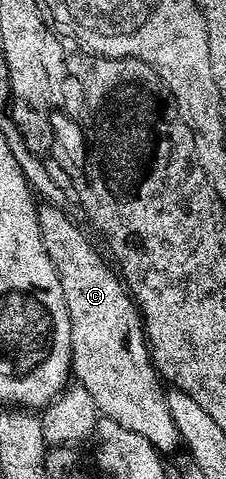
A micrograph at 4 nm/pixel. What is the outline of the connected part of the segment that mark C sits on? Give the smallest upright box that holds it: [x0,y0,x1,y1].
[38,203,180,455]

